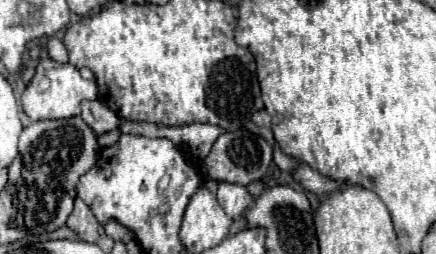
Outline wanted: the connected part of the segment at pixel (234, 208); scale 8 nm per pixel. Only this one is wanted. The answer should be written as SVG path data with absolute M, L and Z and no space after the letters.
M228 182L218 184L218 200L230 218L242 216L242 212L254 202L246 186L228 184Z

